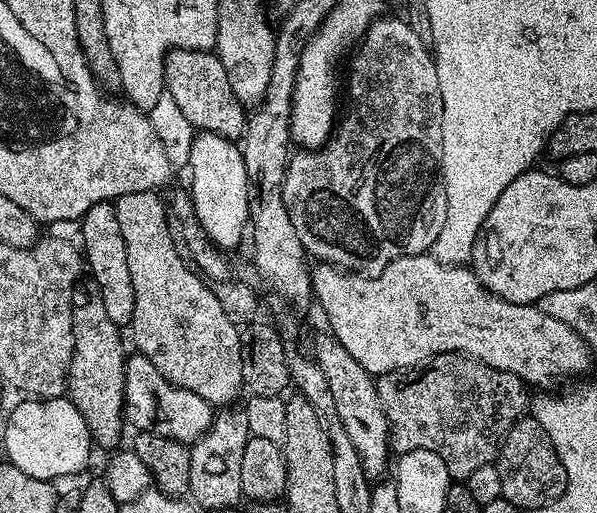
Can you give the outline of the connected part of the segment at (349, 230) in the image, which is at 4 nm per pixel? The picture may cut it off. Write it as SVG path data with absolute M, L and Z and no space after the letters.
M381 17L376 22L371 23L368 27L368 31L365 32L363 39L360 40L358 46L355 48L354 54L351 56L352 68L348 71L348 108L343 108L342 114L339 116L338 122L335 124L334 130L327 143L323 147L317 147L315 149L300 149L289 158L288 168L286 169L286 181L282 185L282 197L284 198L284 204L286 205L286 213L290 213L290 221L294 221L294 230L298 232L298 237L302 241L305 252L313 260L330 263L333 267L339 267L345 271L351 271L353 273L359 273L361 275L376 275L382 269L386 269L386 265L390 265L396 259L401 259L403 255L423 255L431 252L434 241L438 237L438 233L442 233L442 225L446 221L446 193L444 192L444 185L440 178L440 142L442 141L442 97L440 96L440 86L438 85L438 73L436 72L436 61L433 52L430 50L429 44L423 43L420 40L422 37L421 32L410 25L403 18L400 19L388 19L389 17Z

